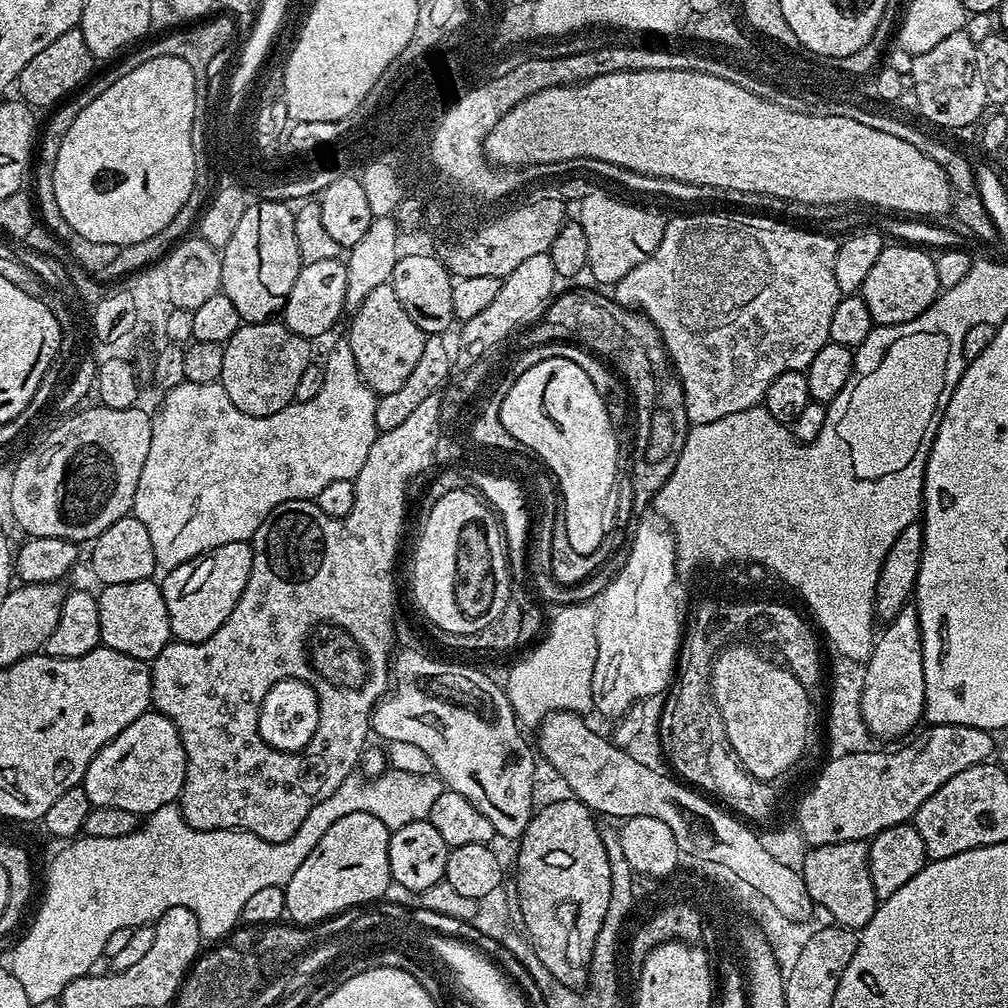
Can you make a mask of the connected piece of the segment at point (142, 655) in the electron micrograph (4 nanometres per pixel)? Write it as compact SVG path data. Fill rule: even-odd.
M155 579L105 584L99 589L96 601L100 624L104 621L106 604L110 606L110 640L106 638L106 628L100 628L100 642L105 648L130 654L130 658L150 662L173 639L170 614L166 614L166 602ZM106 596L110 596L110 600L106 600ZM112 642L126 644L126 648L122 649L122 646L116 646Z

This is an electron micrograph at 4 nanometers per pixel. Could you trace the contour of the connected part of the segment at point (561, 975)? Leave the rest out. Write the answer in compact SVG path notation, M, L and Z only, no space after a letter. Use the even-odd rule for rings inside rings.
M575 798L537 807L526 830L520 835L514 863L520 916L524 919L524 928L528 931L529 938L532 939L531 947L539 961L558 982L577 990L583 989L589 983L594 942L602 927L610 899L609 859L600 837L601 825L596 825L595 819L597 817L592 809Z

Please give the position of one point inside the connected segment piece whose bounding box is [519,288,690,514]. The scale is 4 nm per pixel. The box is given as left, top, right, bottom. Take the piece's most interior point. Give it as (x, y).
(626, 339)

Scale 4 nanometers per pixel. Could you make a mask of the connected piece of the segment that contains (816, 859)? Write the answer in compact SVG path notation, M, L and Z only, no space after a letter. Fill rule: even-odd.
M862 840L838 842L837 844L818 844L807 849L802 869L806 888L815 907L825 908L841 928L863 930L874 918L878 907L878 897L874 882L870 882L868 865L868 844Z

